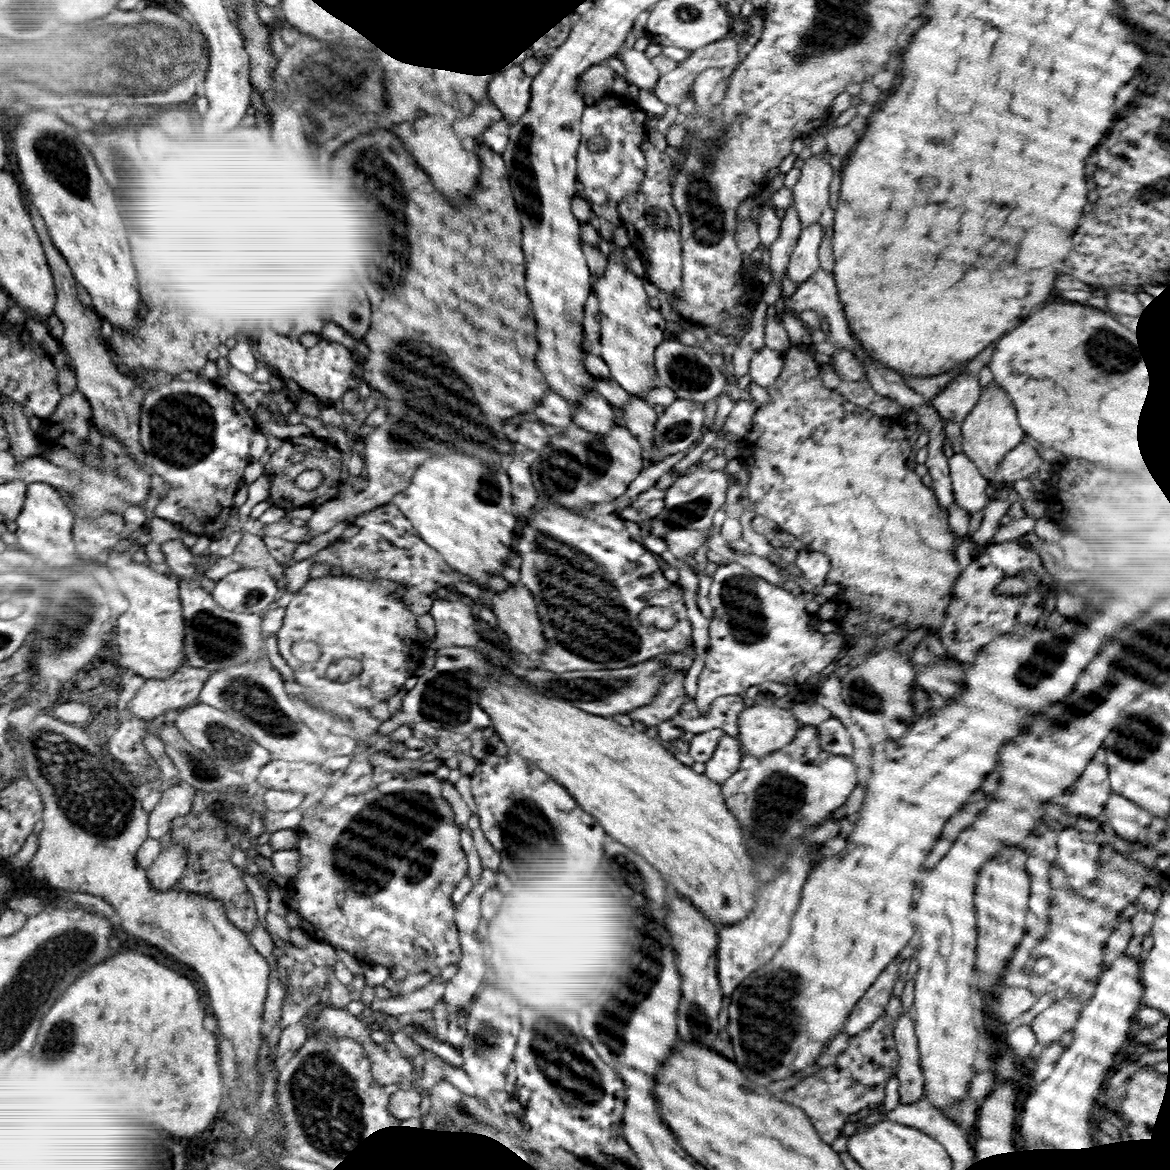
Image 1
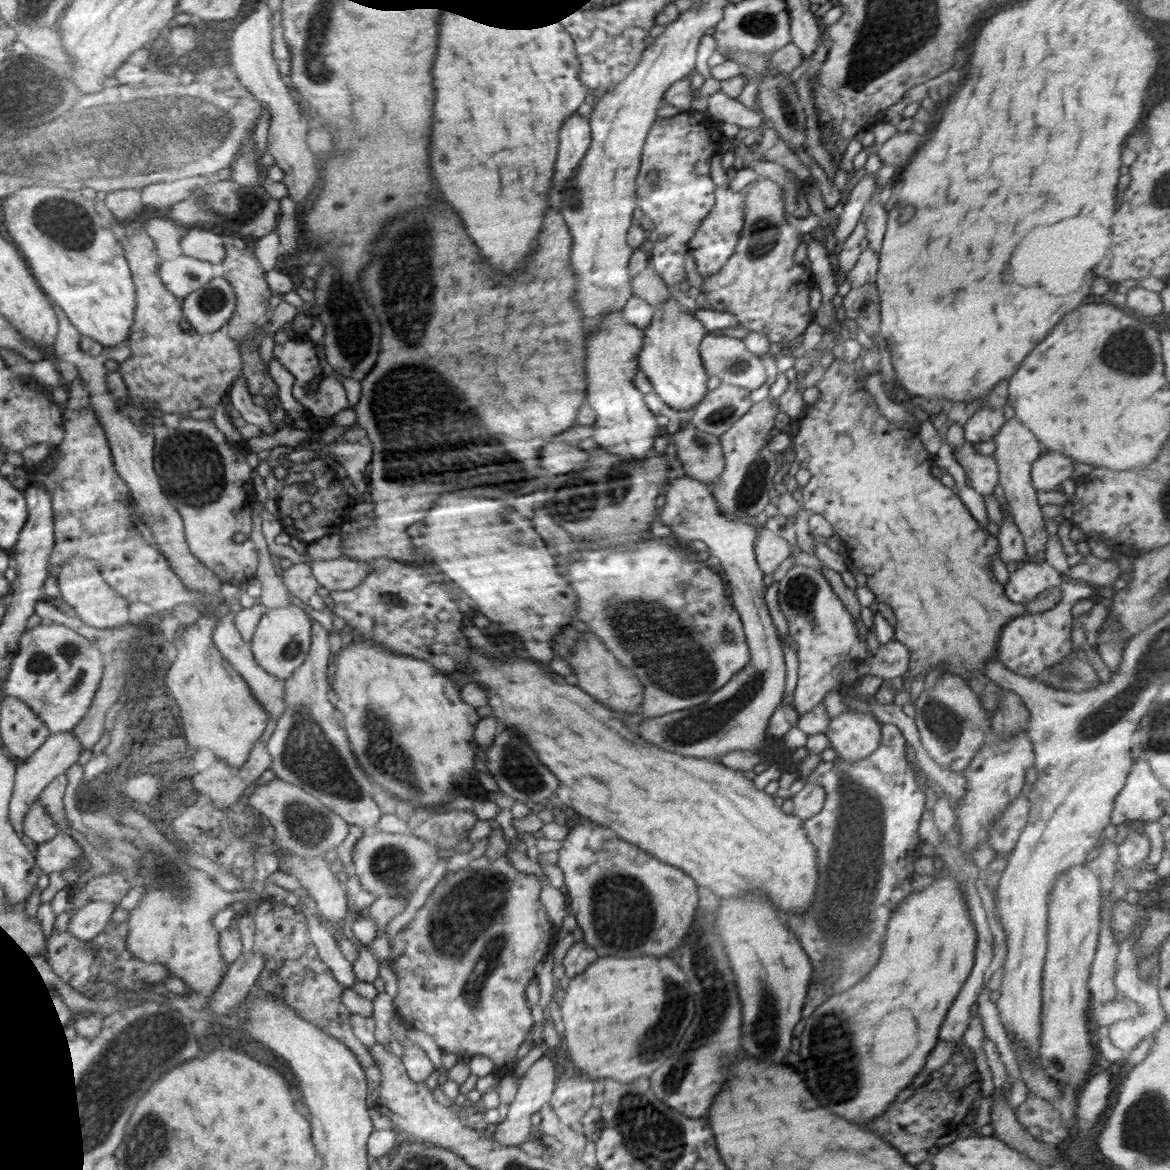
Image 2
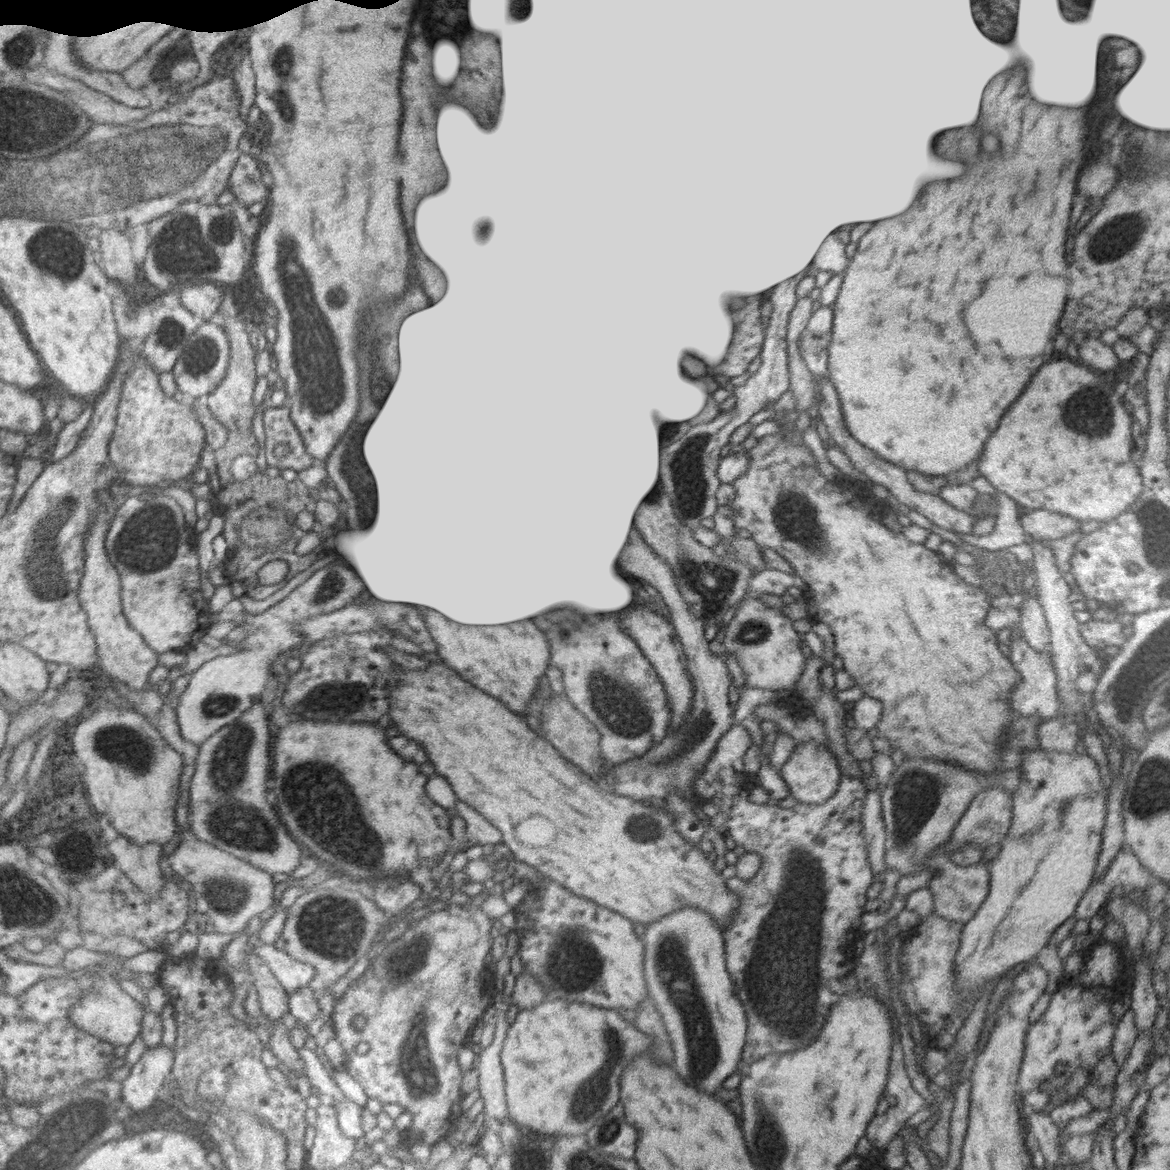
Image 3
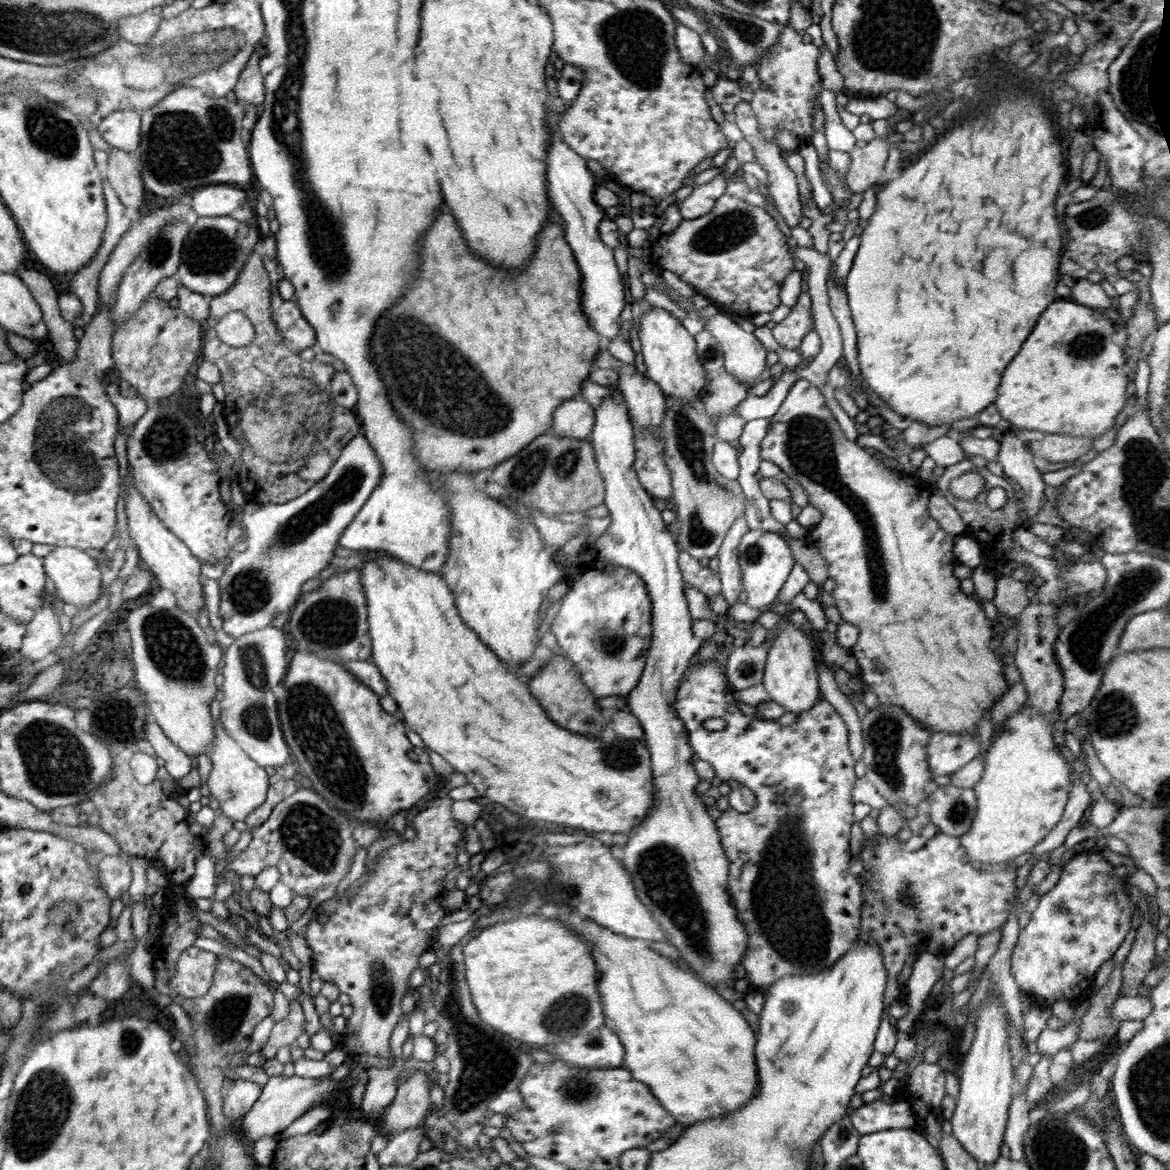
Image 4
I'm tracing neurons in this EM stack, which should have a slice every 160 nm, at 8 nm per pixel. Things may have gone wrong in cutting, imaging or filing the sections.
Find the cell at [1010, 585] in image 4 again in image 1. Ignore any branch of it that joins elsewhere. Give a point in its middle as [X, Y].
[990, 429]

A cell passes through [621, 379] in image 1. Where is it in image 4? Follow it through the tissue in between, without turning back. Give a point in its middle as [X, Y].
[670, 353]

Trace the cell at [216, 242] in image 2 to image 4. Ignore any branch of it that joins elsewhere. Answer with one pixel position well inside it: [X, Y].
[220, 201]

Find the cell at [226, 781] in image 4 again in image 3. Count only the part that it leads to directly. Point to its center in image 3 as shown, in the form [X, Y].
[230, 892]

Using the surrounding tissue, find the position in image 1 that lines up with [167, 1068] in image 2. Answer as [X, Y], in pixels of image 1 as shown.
[79, 982]

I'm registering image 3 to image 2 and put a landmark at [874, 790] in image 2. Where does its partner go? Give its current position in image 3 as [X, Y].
[822, 848]

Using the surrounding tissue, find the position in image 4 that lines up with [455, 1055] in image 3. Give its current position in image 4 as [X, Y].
[414, 955]

